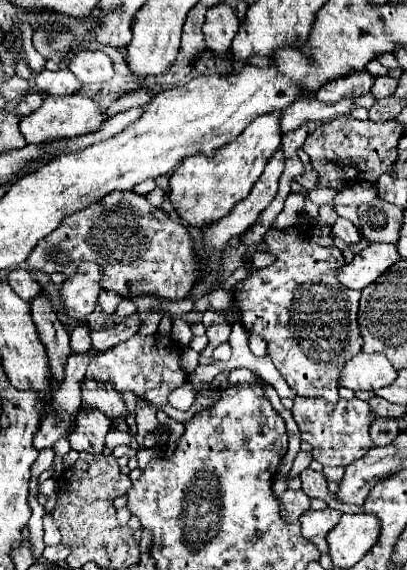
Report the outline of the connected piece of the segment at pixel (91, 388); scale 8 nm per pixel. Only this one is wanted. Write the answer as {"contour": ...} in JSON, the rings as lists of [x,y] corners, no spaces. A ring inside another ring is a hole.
{"contour":[[[85,377],[81,381],[81,409],[83,411],[101,411],[109,417],[111,421],[111,429],[115,429],[115,421],[117,419],[127,419],[129,409],[121,397],[119,391],[113,391],[113,387],[109,387],[109,383],[97,383],[95,379]]]}

